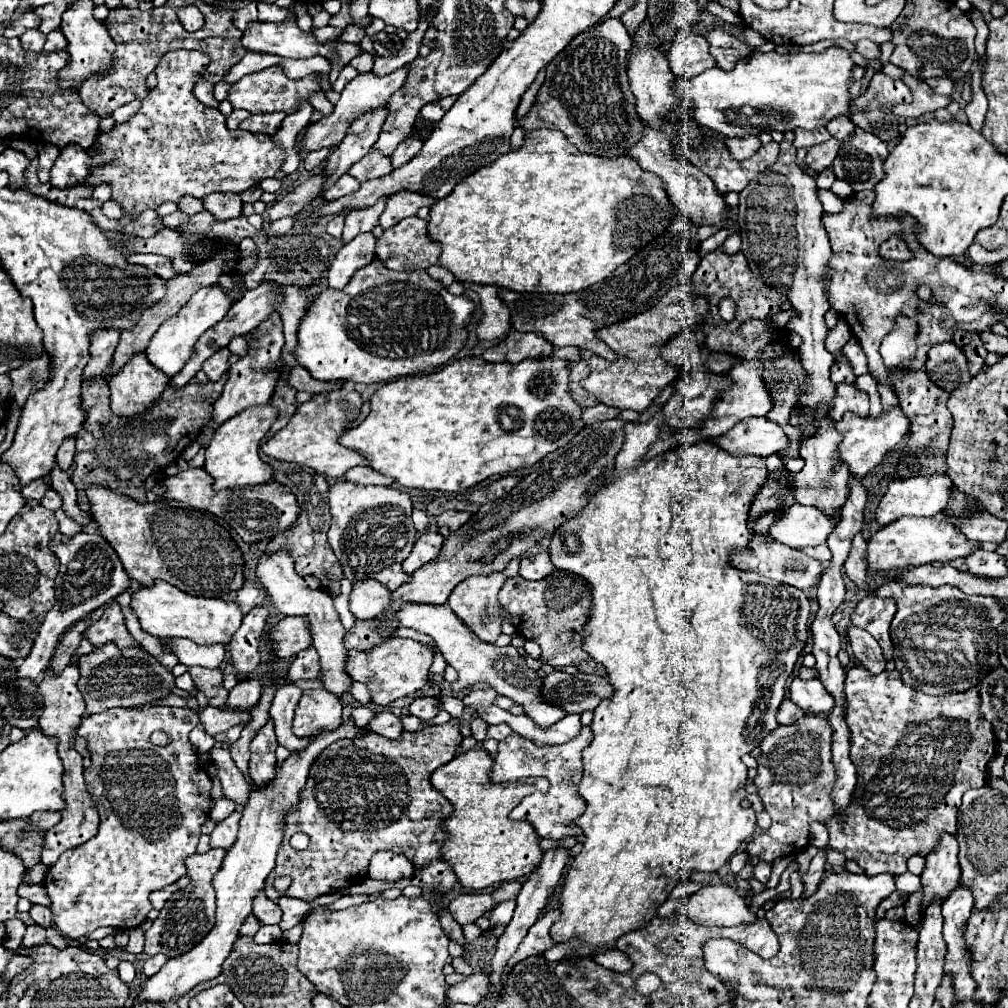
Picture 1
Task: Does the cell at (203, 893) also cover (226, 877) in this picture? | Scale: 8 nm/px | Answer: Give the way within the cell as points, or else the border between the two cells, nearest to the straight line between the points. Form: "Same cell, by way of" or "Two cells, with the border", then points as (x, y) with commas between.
Two cells, with the border (169, 958), (182, 956), (190, 951), (194, 945), (197, 945), (204, 939), (214, 926), (217, 905), (212, 879), (222, 866), (222, 861), (227, 852)

